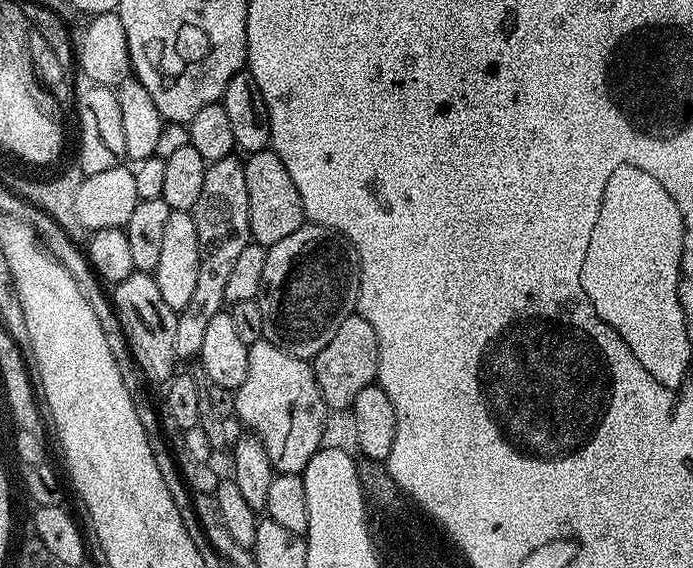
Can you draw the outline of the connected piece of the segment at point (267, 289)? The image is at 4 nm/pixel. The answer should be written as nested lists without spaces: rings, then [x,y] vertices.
[[[305,222],[294,234],[268,248],[258,301],[263,339],[274,346],[311,361],[334,338],[338,326],[357,311],[359,299],[358,261],[352,245],[339,232]]]

